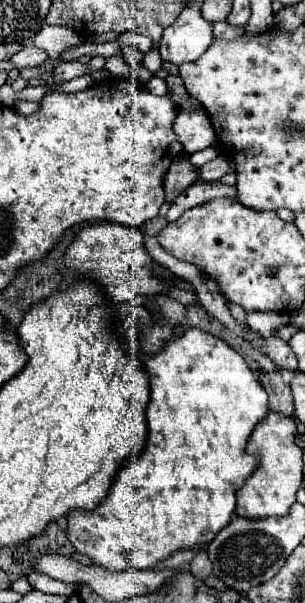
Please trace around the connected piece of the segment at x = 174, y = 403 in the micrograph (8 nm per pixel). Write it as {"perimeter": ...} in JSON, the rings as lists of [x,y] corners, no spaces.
{"perimeter":[[[187,329],[179,339],[171,339],[163,351],[149,357],[145,369],[151,375],[151,401],[147,407],[149,437],[143,453],[121,467],[109,495],[95,511],[67,515],[67,535],[75,551],[109,571],[123,571],[131,565],[135,569],[155,569],[159,561],[165,561],[175,551],[211,543],[229,525],[235,513],[235,493],[259,465],[259,457],[245,453],[245,447],[255,425],[269,411],[267,393],[245,359],[225,341],[201,329]]]}

